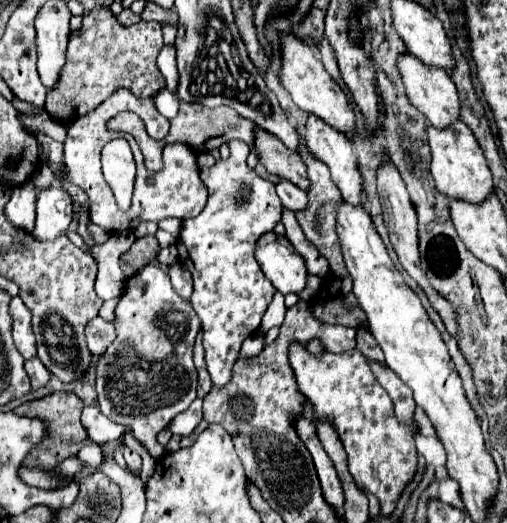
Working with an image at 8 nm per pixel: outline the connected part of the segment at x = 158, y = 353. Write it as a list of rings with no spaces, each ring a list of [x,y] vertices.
[[[147,264],[145,268],[141,268],[135,276],[127,280],[121,300],[115,308],[113,326],[115,326],[117,338],[101,356],[97,356],[97,362],[95,362],[95,374],[97,374],[95,388],[99,396],[99,408],[113,422],[129,426],[133,434],[149,448],[151,456],[159,460],[165,454],[165,448],[157,444],[155,436],[163,428],[167,428],[169,422],[179,412],[187,410],[191,402],[197,398],[197,392],[195,392],[197,372],[193,366],[193,342],[201,328],[201,322],[197,320],[197,314],[193,312],[189,300],[181,298],[173,290],[169,276],[161,268]]]

